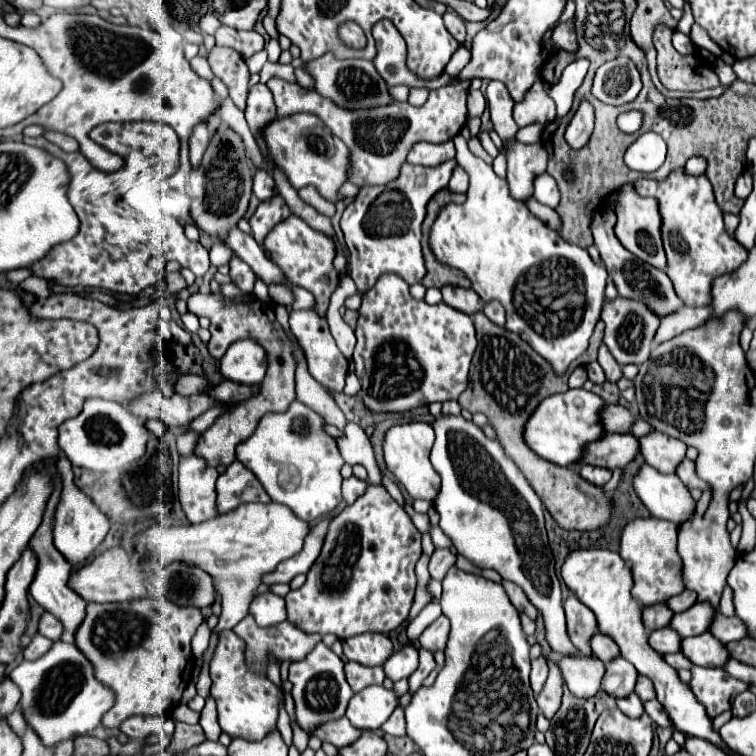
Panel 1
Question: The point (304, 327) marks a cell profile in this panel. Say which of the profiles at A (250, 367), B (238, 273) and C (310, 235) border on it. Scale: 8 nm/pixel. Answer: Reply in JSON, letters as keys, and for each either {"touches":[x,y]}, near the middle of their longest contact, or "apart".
{"A":"apart","B":"apart","C":{"touches":[318,314]}}

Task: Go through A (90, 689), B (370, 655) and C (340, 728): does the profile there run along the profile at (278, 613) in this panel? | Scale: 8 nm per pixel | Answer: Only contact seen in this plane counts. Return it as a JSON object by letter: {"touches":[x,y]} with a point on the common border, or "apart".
{"A":"apart","B":"apart","C":"apart"}

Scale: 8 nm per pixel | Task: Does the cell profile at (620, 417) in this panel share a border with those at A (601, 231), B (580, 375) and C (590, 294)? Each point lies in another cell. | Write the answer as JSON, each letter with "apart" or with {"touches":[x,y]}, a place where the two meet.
{"A":"apart","B":"apart","C":"apart"}

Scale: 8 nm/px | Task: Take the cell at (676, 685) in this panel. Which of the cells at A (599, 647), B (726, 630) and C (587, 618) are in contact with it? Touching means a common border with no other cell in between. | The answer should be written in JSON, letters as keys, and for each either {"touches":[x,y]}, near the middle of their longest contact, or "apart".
{"A":{"touches":[612,639]},"B":"apart","C":{"touches":[588,607]}}

